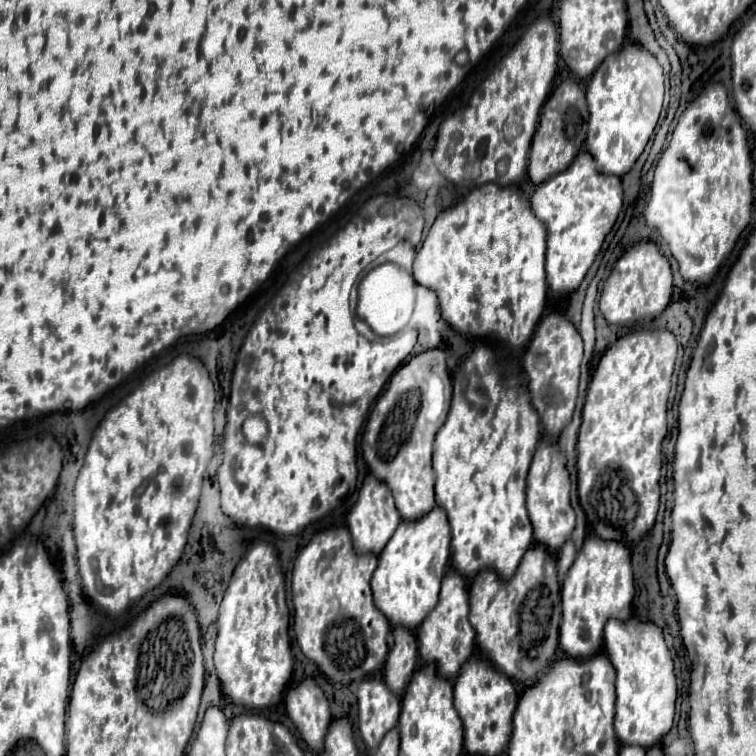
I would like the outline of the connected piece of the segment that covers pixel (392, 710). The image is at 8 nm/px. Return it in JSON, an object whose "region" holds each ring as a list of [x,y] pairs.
{"region":[[[367,678],[357,692],[359,734],[367,750],[379,748],[383,736],[395,728],[399,718],[399,698],[377,678]]]}

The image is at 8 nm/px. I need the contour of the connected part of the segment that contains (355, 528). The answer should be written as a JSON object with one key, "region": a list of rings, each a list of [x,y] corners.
{"region":[[[369,474],[361,486],[357,504],[351,508],[351,512],[347,516],[347,526],[351,532],[355,552],[357,554],[371,552],[371,554],[379,556],[381,550],[385,548],[385,544],[389,542],[389,538],[393,536],[393,532],[397,530],[399,522],[401,522],[399,512],[395,510],[395,504],[391,502],[391,490],[387,490],[387,486],[383,486],[383,482],[379,482],[375,476]]]}

